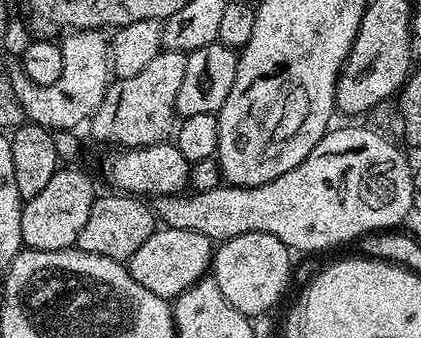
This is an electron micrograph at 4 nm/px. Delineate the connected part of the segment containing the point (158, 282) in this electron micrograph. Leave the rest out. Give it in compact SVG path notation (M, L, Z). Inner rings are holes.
M162 226L154 231L148 242L144 242L144 246L140 246L140 250L136 250L136 254L132 254L128 267L132 278L136 278L144 290L152 290L152 294L173 301L211 271L212 242L196 230Z

